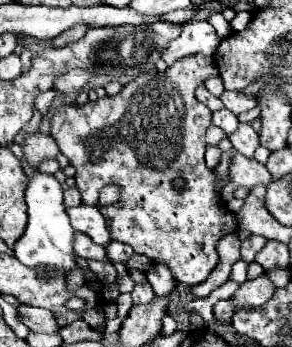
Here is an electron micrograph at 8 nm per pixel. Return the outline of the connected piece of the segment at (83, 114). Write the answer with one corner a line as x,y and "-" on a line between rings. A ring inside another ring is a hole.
192,55
176,61
172,69
164,73
136,77
114,97
104,97
86,105
64,105
50,121
50,135
56,139
60,153
64,153
76,169
76,187
82,195
82,203
98,207
106,217
114,241
130,245
136,253
150,257
154,263
166,263
176,281
186,285
198,285
208,277
218,263
218,239
238,231
236,215
220,203
220,185
216,183
214,171
204,163
204,133
212,125
212,111
196,99
194,91
212,75
218,75
214,61
202,55
-
176,177
186,181
184,193
174,191
172,181
-
108,185
120,187
120,201
100,205
100,191

